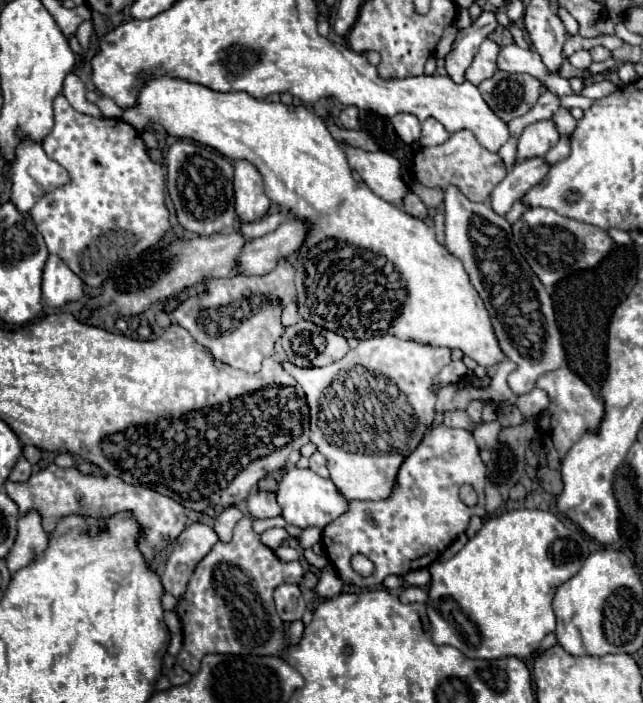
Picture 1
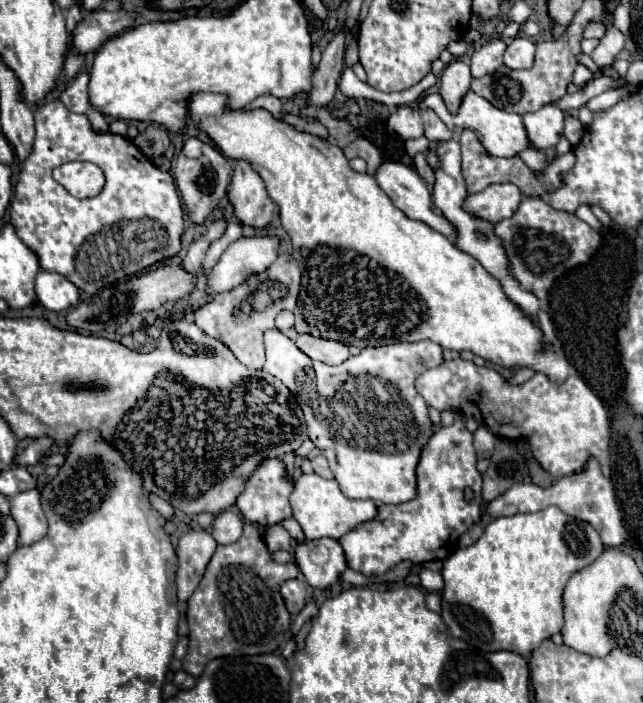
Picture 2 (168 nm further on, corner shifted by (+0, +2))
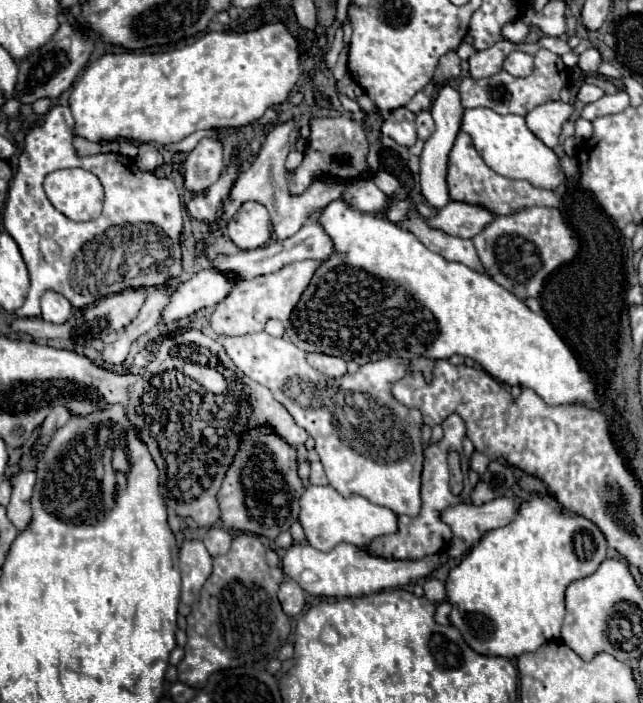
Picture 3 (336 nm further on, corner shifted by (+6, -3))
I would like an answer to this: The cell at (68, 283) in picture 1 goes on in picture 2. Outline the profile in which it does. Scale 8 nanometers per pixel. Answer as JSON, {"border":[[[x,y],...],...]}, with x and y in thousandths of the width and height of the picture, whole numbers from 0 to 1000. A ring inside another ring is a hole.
{"border":[[[75,385],[59,388],[56,420],[59,420],[59,428],[78,442],[100,442],[118,434],[124,425],[124,414],[118,411],[118,405],[112,405],[103,394],[93,394],[90,388],[75,388]]]}

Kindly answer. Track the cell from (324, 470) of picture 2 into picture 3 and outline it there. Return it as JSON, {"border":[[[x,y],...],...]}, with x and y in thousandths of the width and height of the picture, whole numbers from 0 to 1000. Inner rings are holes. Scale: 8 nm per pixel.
{"border":[[[485,657],[482,660],[482,686],[485,688],[510,688],[510,683],[507,683],[507,674],[504,674],[504,666],[501,666],[501,660],[498,657]]]}

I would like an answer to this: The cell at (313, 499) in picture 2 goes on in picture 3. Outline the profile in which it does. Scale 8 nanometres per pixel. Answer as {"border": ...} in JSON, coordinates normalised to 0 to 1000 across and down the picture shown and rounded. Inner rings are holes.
{"border":[[[476,691],[467,708],[467,734],[463,743],[473,751],[476,768],[491,782],[510,785],[529,771],[541,771],[551,777],[569,777],[585,762],[600,762],[616,757],[616,731],[600,725],[597,720],[579,717],[563,706],[529,706],[516,691]]]}

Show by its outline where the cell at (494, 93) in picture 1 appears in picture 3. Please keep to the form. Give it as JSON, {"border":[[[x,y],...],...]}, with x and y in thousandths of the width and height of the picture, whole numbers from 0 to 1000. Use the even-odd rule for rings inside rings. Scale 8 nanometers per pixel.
{"border":[[[837,71],[837,77],[830,80],[830,100],[824,108],[818,111],[799,111],[790,102],[774,102],[768,108],[759,111],[722,111],[715,119],[715,139],[719,139],[719,151],[722,154],[762,154],[774,162],[809,162],[818,165],[824,156],[830,156],[840,148],[868,142],[871,128],[880,122],[883,117],[883,100],[874,88],[871,80],[852,74],[852,71]]]}

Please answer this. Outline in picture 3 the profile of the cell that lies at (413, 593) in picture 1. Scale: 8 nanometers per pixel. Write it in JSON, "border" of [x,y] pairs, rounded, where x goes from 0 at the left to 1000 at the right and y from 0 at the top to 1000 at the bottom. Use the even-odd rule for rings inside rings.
{"border":[[[689,855],[680,861],[677,869],[677,883],[686,889],[698,889],[698,873],[700,873],[701,862],[697,855]]]}

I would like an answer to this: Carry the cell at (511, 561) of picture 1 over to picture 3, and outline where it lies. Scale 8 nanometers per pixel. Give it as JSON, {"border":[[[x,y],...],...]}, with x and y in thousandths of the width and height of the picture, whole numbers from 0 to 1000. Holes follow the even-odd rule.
{"border":[[[852,703],[821,706],[799,743],[756,757],[722,791],[722,797],[700,811],[694,822],[694,845],[703,862],[700,885],[715,896],[722,913],[737,927],[756,933],[806,936],[809,930],[830,927],[843,916],[871,908],[871,893],[880,873],[877,839],[886,828],[918,819],[942,794],[946,777],[930,748],[890,728],[868,731],[868,720],[871,717]]]}

